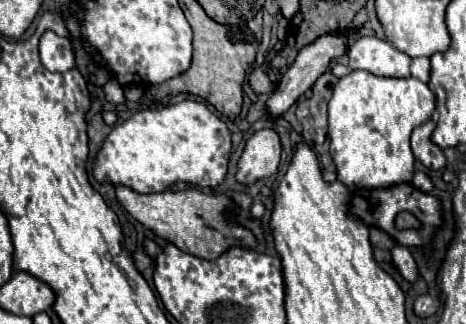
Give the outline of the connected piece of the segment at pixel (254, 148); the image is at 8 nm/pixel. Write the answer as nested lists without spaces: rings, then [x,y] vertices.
[[[275,130],[255,132],[237,162],[237,182],[253,186],[257,180],[269,178],[277,172],[281,160],[281,140]]]

